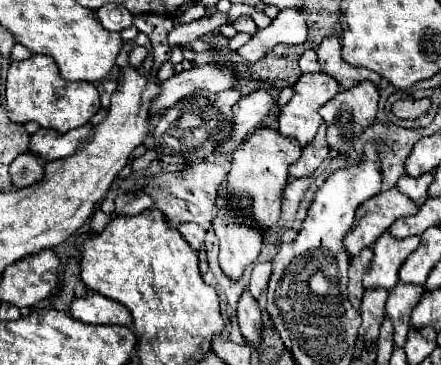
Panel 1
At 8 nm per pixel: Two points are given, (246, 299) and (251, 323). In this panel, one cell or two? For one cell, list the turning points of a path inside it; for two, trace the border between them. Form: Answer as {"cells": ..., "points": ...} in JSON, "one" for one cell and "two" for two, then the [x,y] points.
{"cells":"one","points":[[250,317]]}

